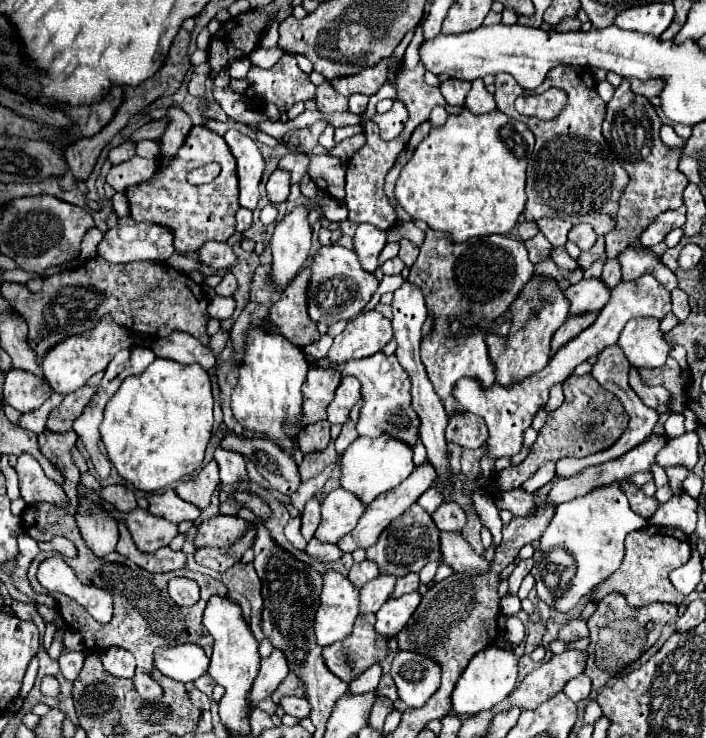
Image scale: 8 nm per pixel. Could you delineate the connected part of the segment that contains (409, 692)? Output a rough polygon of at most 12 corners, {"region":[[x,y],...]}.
{"region":[[398,651],[390,675],[408,707],[422,707],[440,687],[430,657]]}

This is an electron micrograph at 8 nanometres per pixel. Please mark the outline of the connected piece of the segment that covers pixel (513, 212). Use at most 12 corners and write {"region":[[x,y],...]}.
{"region":[[462,109],[396,181],[454,243],[506,235],[526,205],[532,131]]}

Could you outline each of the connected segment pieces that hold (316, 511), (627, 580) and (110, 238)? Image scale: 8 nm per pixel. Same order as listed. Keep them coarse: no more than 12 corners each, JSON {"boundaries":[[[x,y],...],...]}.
{"boundaries":[[[310,499],[302,513],[300,533],[312,539],[320,523],[320,503]],[[682,529],[626,537],[622,565],[590,599],[618,591],[630,607],[682,603],[668,573],[690,559]],[[122,217],[98,255],[110,263],[166,261],[172,231]]]}

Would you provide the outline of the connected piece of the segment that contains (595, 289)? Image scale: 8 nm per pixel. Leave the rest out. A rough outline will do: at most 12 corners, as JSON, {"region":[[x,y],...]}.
{"region":[[582,279],[564,291],[570,313],[600,311],[610,289]]}

